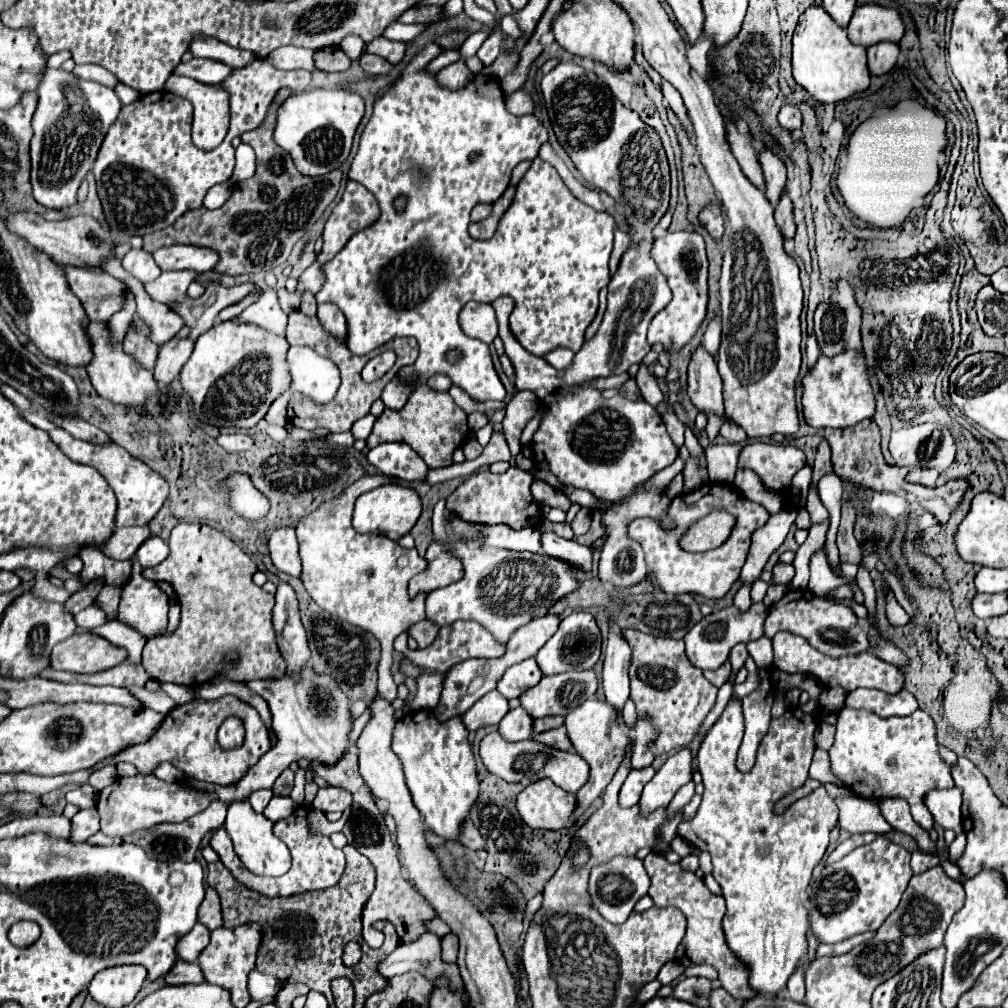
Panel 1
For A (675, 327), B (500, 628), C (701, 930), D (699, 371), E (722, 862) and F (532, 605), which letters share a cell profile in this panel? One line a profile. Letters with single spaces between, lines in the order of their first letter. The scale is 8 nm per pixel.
A
B F
C
D
E

